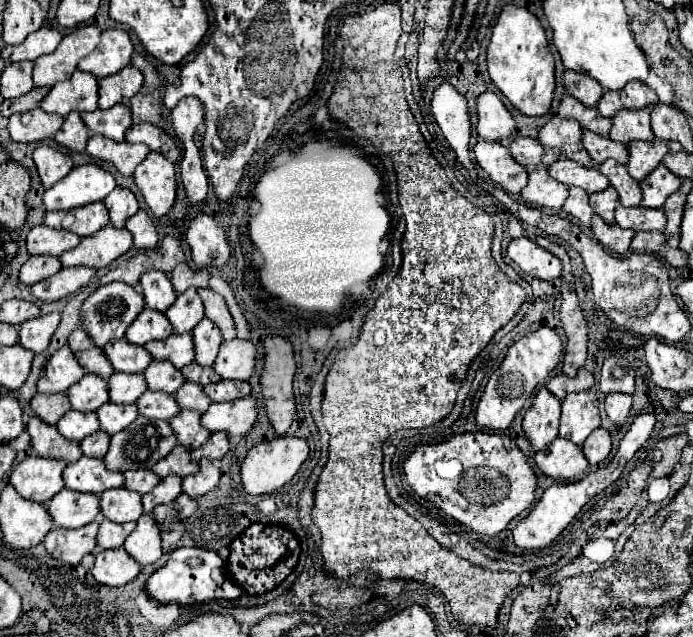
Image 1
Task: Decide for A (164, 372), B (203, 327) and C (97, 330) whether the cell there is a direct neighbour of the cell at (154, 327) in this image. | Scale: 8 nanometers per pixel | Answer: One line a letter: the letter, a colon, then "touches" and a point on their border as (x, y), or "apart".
A: apart
B: apart
C: touches (133, 321)

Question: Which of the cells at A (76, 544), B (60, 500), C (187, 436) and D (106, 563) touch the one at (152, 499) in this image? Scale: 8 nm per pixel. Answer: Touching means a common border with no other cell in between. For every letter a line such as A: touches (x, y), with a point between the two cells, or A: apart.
A: apart
B: apart
C: apart
D: apart

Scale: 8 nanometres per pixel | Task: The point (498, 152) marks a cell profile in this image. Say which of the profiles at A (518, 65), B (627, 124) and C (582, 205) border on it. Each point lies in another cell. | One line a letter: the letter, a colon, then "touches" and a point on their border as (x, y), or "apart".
A: apart
B: apart
C: apart

